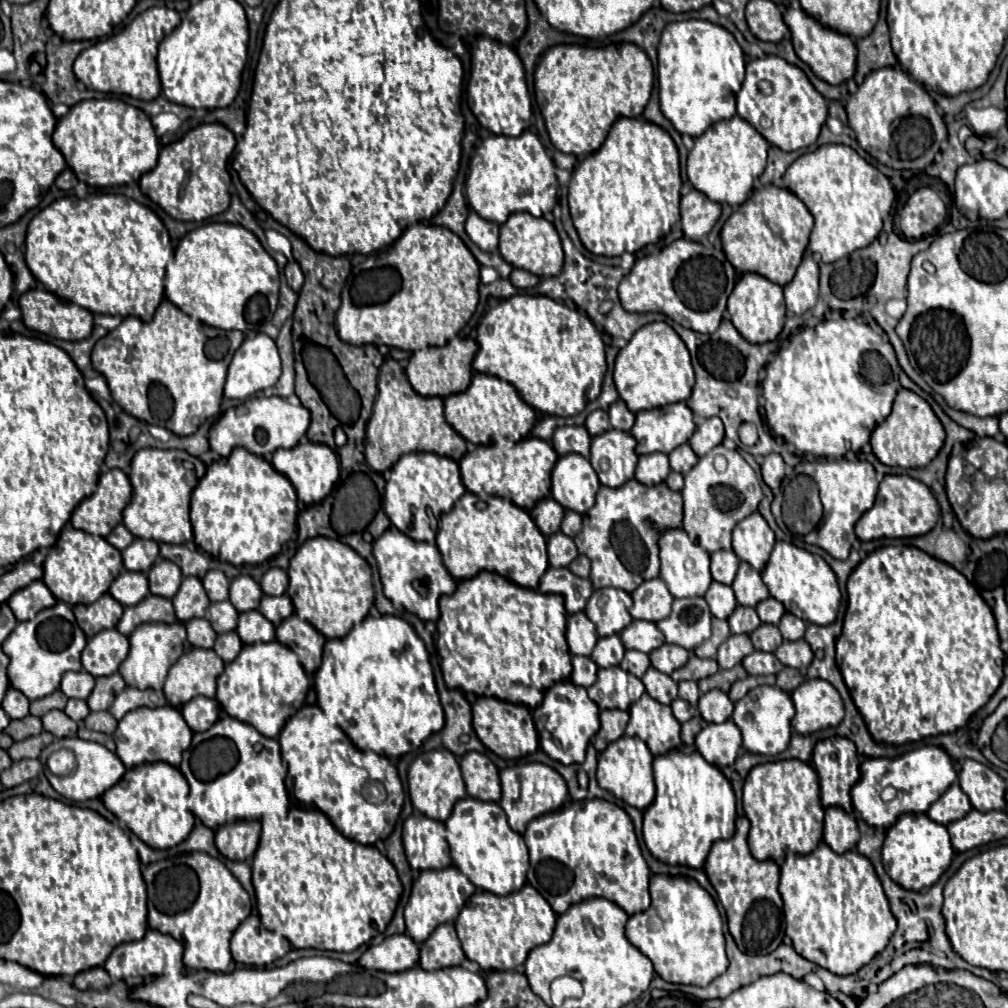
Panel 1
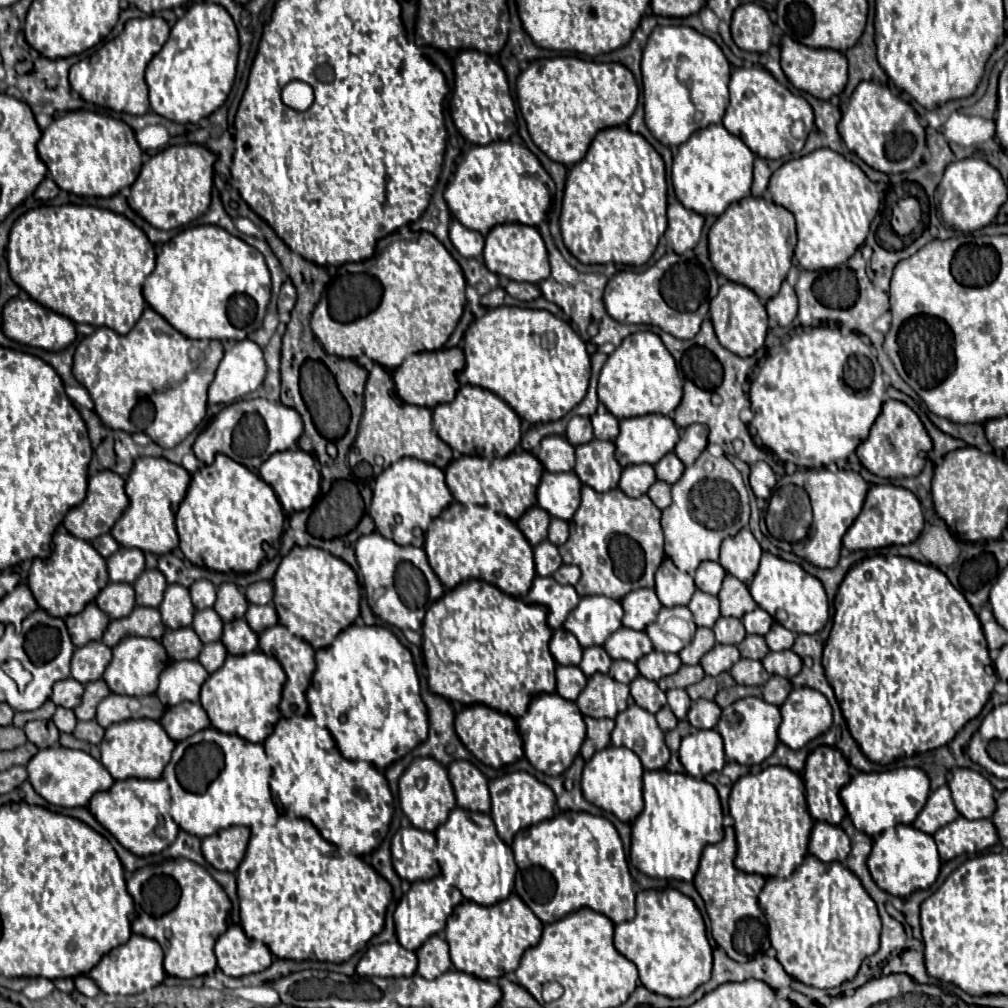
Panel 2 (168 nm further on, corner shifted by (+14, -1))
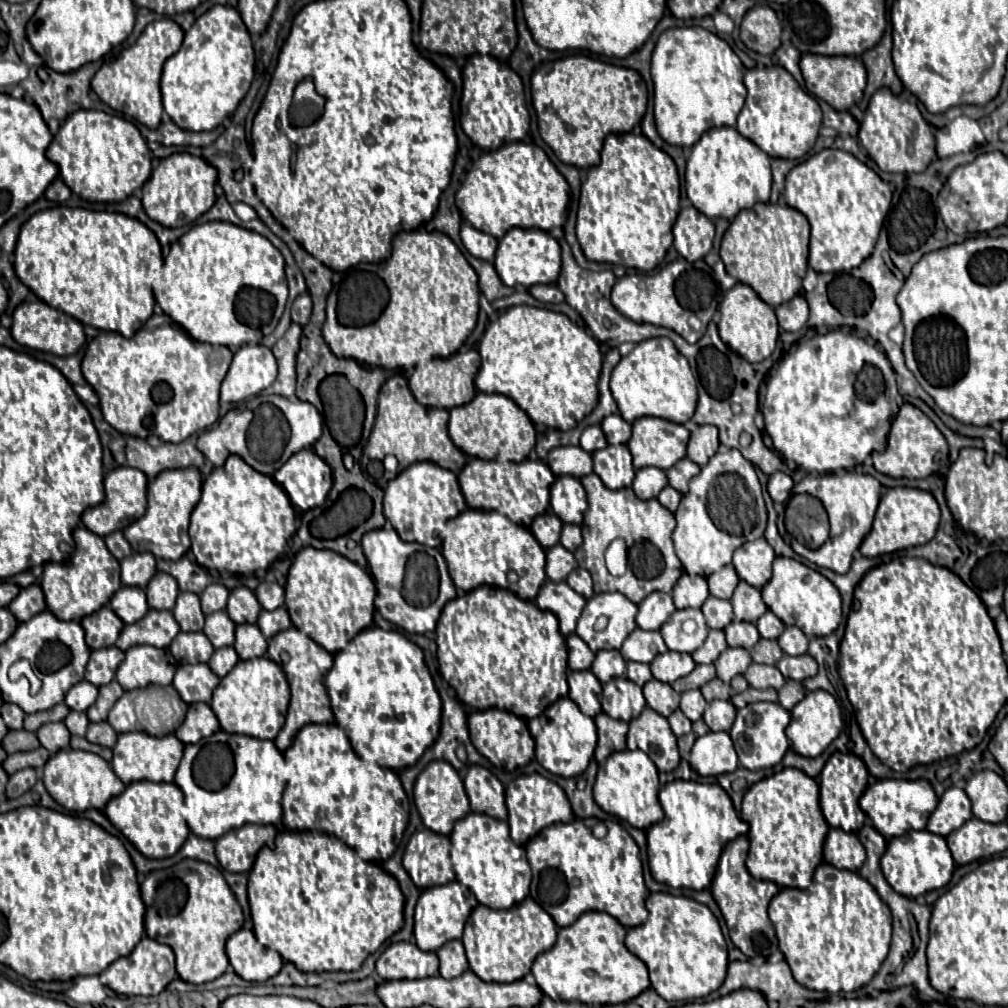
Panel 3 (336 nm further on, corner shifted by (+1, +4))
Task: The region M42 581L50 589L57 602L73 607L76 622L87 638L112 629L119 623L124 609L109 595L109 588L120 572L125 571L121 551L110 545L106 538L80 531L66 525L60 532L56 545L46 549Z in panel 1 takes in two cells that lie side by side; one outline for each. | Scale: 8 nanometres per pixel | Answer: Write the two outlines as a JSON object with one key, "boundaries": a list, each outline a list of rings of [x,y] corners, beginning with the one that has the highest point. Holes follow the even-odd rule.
{"boundaries":[[[[69,524],[62,528],[56,545],[46,549],[46,553],[46,560],[41,566],[41,580],[57,602],[62,601],[72,607],[94,603],[99,597],[109,593],[113,579],[125,571],[121,551],[110,545],[106,538],[80,531]]],[[[109,593],[102,595],[94,603],[73,607],[76,622],[87,638],[97,635],[104,629],[115,628],[123,612],[123,606],[117,603]]]]}

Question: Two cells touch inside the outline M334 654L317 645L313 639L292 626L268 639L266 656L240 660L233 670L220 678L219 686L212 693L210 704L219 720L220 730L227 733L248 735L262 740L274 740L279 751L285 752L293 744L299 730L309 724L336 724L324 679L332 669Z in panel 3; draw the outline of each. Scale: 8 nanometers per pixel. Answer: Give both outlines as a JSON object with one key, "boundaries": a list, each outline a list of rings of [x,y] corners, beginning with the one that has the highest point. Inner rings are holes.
{"boundaries":[[[[292,626],[268,639],[266,656],[279,665],[287,678],[290,689],[290,701],[285,723],[274,743],[279,751],[285,752],[293,744],[299,730],[309,724],[336,724],[330,705],[324,679],[333,667],[334,654],[317,645],[313,639]]],[[[268,656],[240,660],[233,670],[220,678],[210,704],[219,720],[220,730],[248,735],[262,740],[274,740],[285,723],[290,689],[283,669]]]]}

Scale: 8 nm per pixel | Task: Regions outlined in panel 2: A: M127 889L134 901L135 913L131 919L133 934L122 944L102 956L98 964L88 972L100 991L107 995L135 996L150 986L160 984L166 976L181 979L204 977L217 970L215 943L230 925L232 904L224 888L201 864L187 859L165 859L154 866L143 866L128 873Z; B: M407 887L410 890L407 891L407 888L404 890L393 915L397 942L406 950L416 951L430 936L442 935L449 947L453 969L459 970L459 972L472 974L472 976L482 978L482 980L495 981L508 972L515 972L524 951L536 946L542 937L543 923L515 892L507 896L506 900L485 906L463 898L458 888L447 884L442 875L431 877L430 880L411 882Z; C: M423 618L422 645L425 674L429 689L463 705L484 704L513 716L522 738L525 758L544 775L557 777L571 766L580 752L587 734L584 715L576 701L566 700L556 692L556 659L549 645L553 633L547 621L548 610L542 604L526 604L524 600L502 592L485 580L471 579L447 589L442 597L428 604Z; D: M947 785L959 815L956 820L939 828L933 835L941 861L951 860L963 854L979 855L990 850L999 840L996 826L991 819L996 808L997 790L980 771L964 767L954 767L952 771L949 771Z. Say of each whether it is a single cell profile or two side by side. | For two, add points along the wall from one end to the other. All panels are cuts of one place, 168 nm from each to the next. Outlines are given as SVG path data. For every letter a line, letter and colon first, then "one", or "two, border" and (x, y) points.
A: two, border (133, 933), (140, 933), (150, 937), (159, 945), (162, 951), (163, 970), (167, 975)
B: two, border (465, 899), (449, 913), (442, 934)
C: two, border (555, 691), (537, 694), (529, 702), (526, 710), (516, 719)
D: two, border (959, 815), (969, 819), (982, 817), (990, 819)

